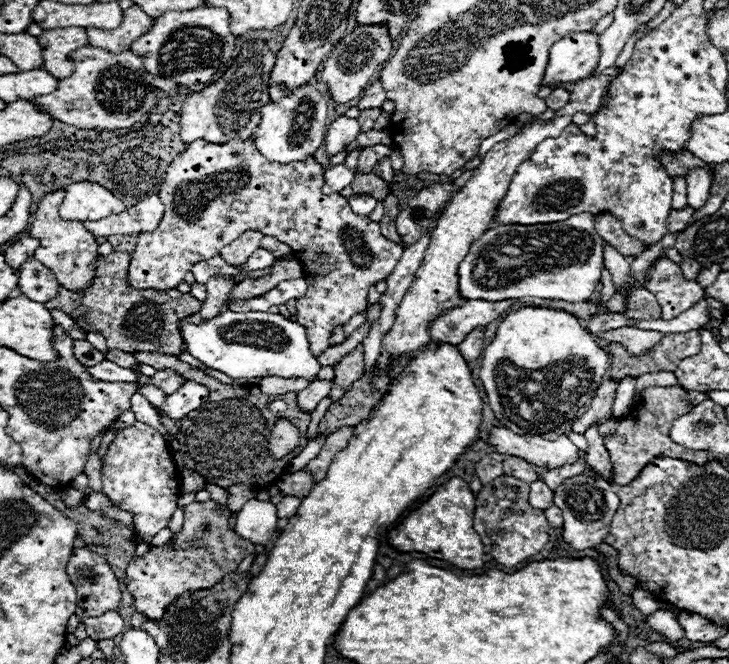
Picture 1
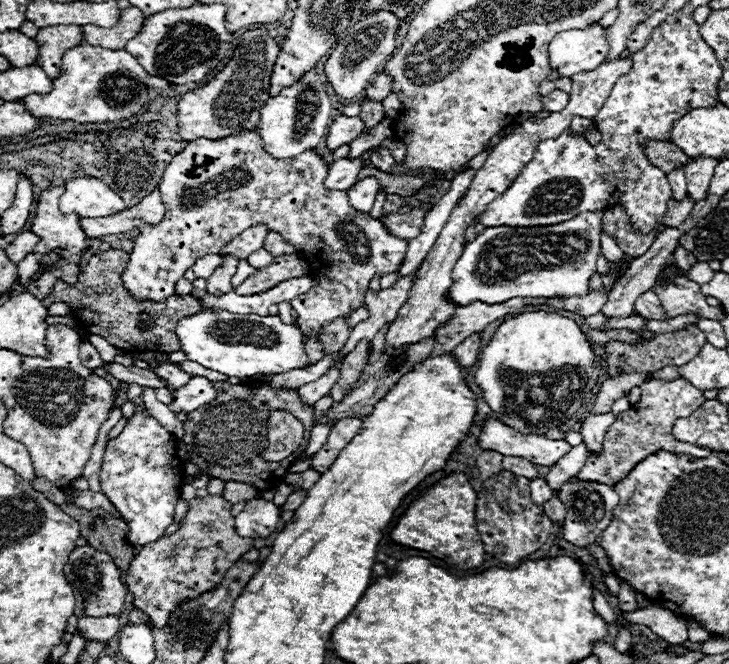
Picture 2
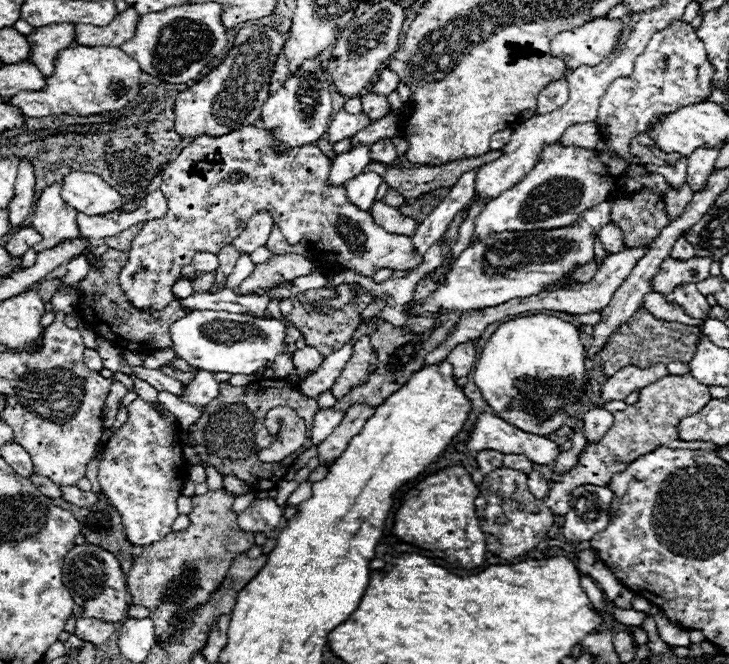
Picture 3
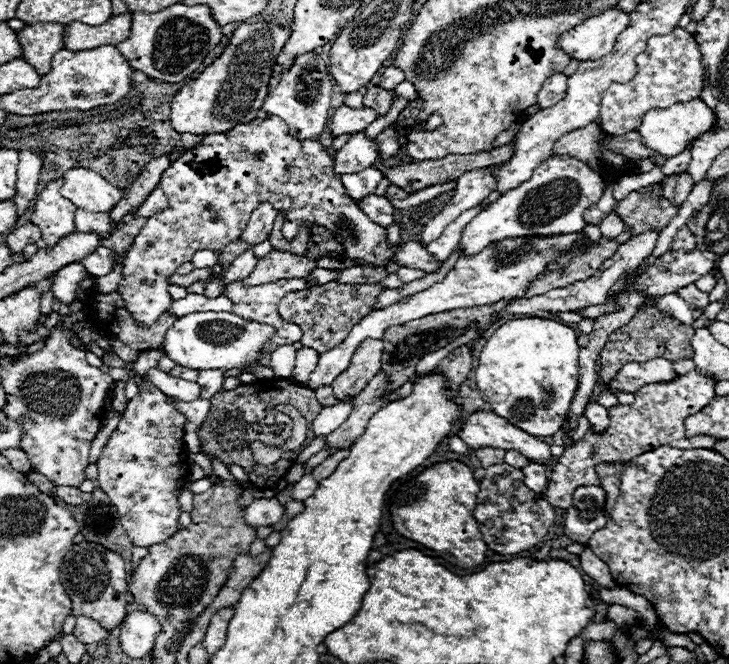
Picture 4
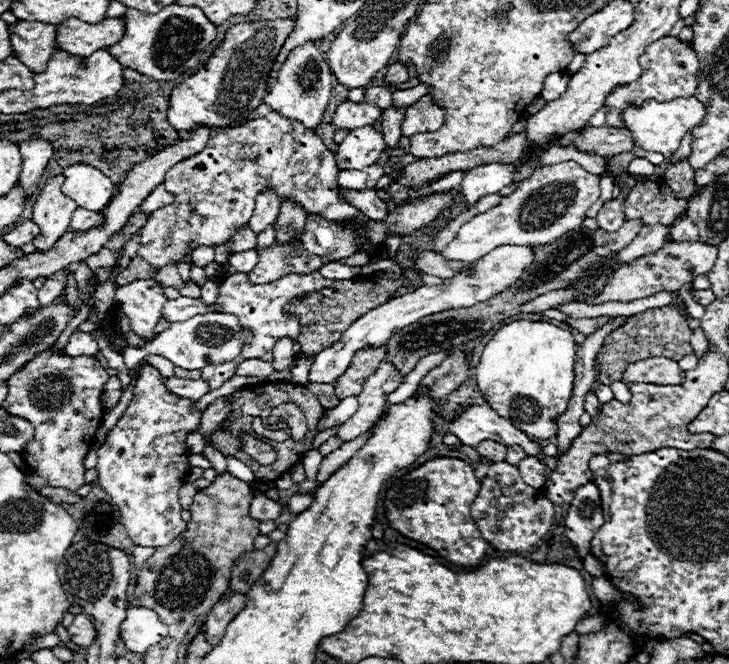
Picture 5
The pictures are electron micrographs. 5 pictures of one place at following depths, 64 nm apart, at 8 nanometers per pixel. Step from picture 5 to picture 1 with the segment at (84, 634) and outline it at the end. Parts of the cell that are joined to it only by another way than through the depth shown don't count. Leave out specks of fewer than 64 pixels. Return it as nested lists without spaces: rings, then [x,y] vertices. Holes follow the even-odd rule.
[[[106,612],[98,618],[86,618],[82,620],[82,624],[86,626],[86,634],[92,640],[108,640],[114,638],[122,632],[124,628],[124,620],[118,612]]]

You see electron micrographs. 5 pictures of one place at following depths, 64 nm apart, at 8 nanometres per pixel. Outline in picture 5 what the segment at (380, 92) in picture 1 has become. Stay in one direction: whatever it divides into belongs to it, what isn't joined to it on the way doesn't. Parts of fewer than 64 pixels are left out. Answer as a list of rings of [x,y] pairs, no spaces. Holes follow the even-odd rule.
[[[398,62],[398,64],[392,64],[386,72],[386,82],[392,82],[392,84],[402,84],[402,82],[408,82],[410,74],[408,70]]]

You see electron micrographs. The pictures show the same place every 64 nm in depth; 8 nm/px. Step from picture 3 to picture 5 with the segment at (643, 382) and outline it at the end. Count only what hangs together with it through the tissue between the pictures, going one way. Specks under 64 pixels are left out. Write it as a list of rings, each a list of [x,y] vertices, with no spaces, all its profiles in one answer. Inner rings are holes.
[[[666,356],[658,358],[646,358],[642,362],[634,362],[626,368],[626,374],[622,382],[652,382],[660,386],[670,386],[670,384],[680,384],[686,378],[686,372],[680,370],[678,362]]]

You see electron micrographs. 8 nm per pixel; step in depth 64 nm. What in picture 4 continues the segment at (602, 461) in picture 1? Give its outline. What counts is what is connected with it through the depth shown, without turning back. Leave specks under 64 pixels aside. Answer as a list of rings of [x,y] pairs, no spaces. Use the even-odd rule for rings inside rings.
[[[588,402],[584,416],[590,420],[590,424],[592,424],[592,430],[594,430],[594,432],[602,432],[602,430],[610,424],[608,414],[606,414],[606,408],[604,408],[604,406],[600,406],[598,402]]]

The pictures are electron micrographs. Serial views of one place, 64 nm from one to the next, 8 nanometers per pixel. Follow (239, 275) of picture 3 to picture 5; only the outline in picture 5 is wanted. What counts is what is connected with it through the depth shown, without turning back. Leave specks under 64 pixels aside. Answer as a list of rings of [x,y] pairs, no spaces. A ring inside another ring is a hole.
[[[256,250],[250,252],[236,252],[228,258],[228,262],[224,264],[224,276],[232,274],[232,272],[252,272],[252,268],[258,264],[258,254]]]

